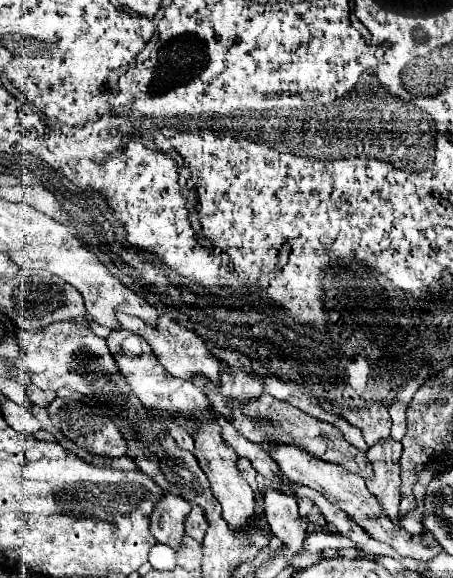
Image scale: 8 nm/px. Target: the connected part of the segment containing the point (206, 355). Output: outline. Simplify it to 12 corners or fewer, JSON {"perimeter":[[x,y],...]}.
{"perimeter":[[120,313],[180,379],[220,383],[222,359],[194,331],[160,315],[156,327]]}

